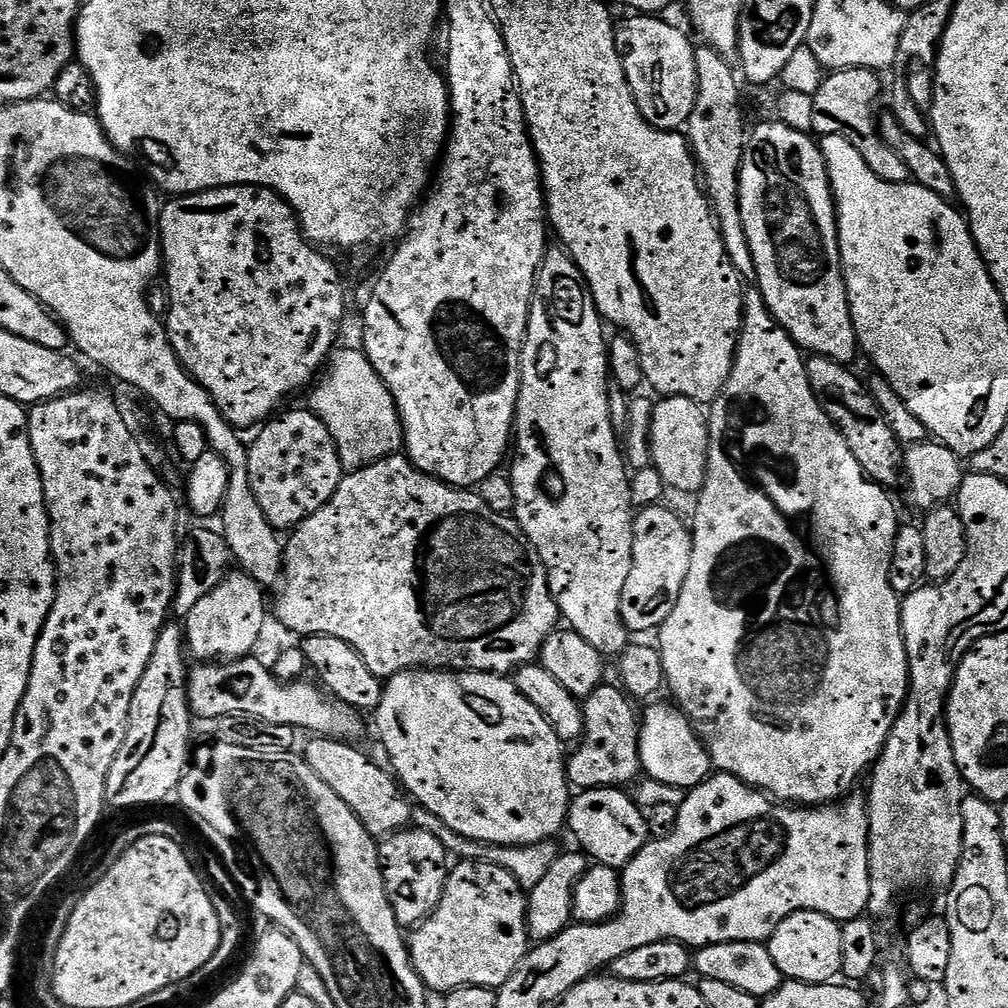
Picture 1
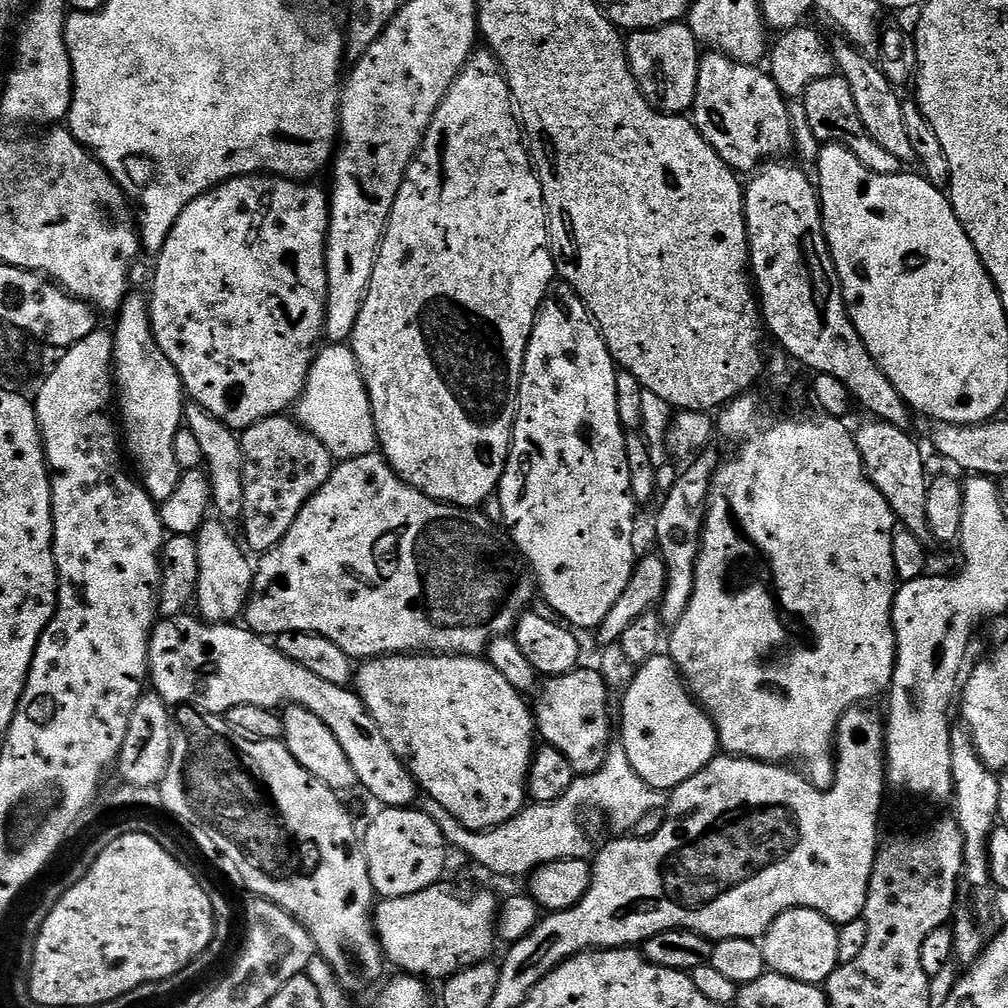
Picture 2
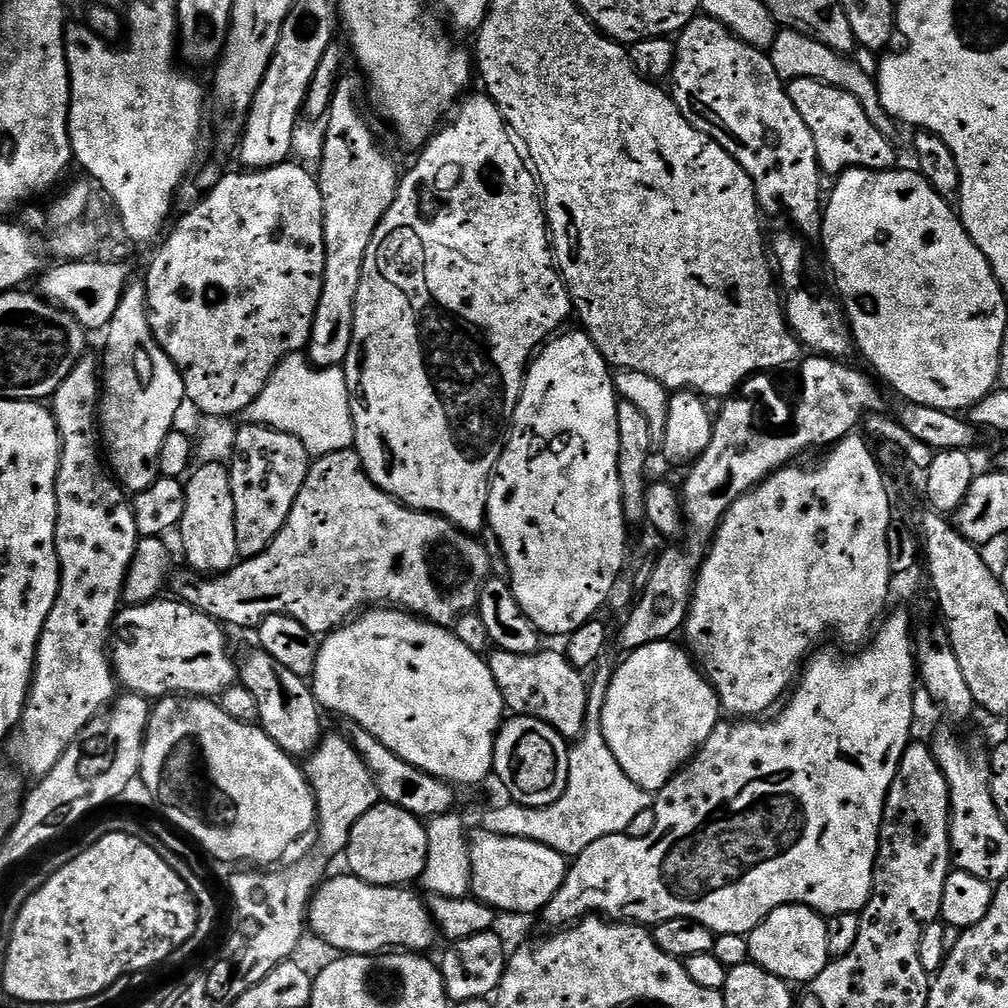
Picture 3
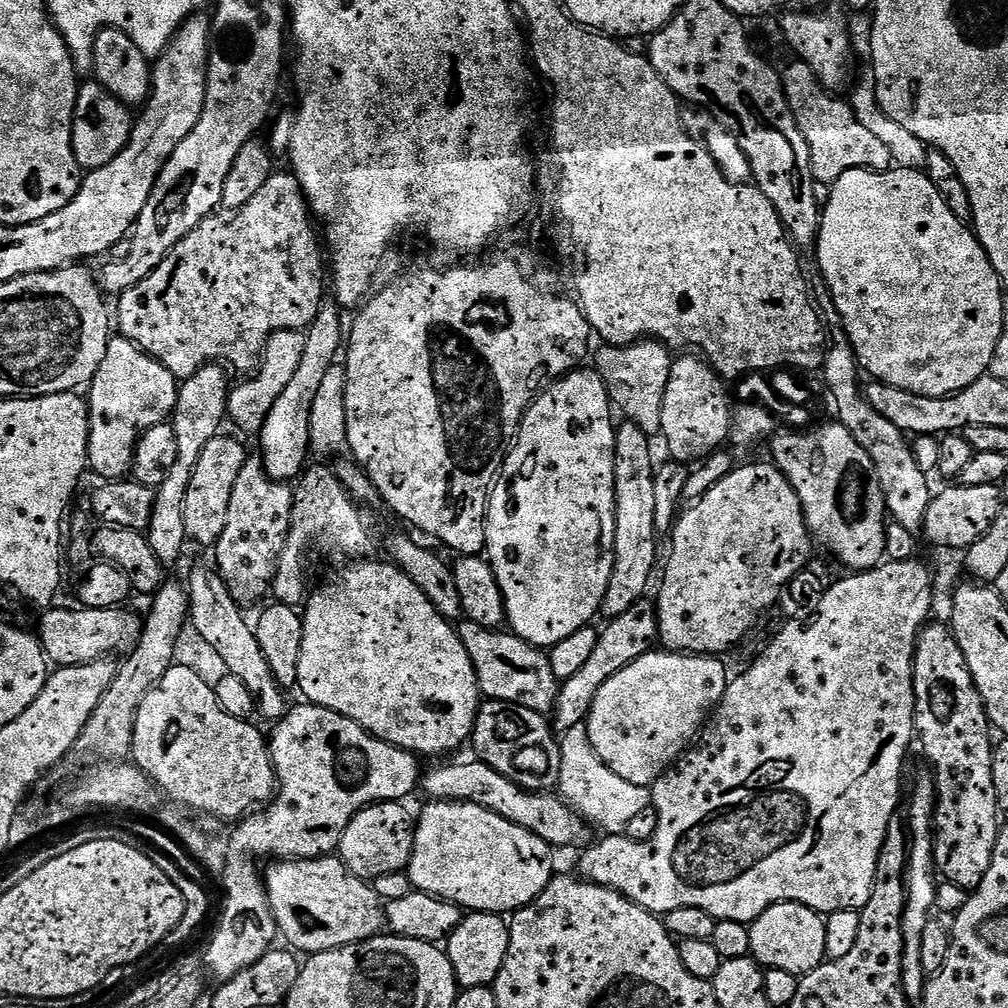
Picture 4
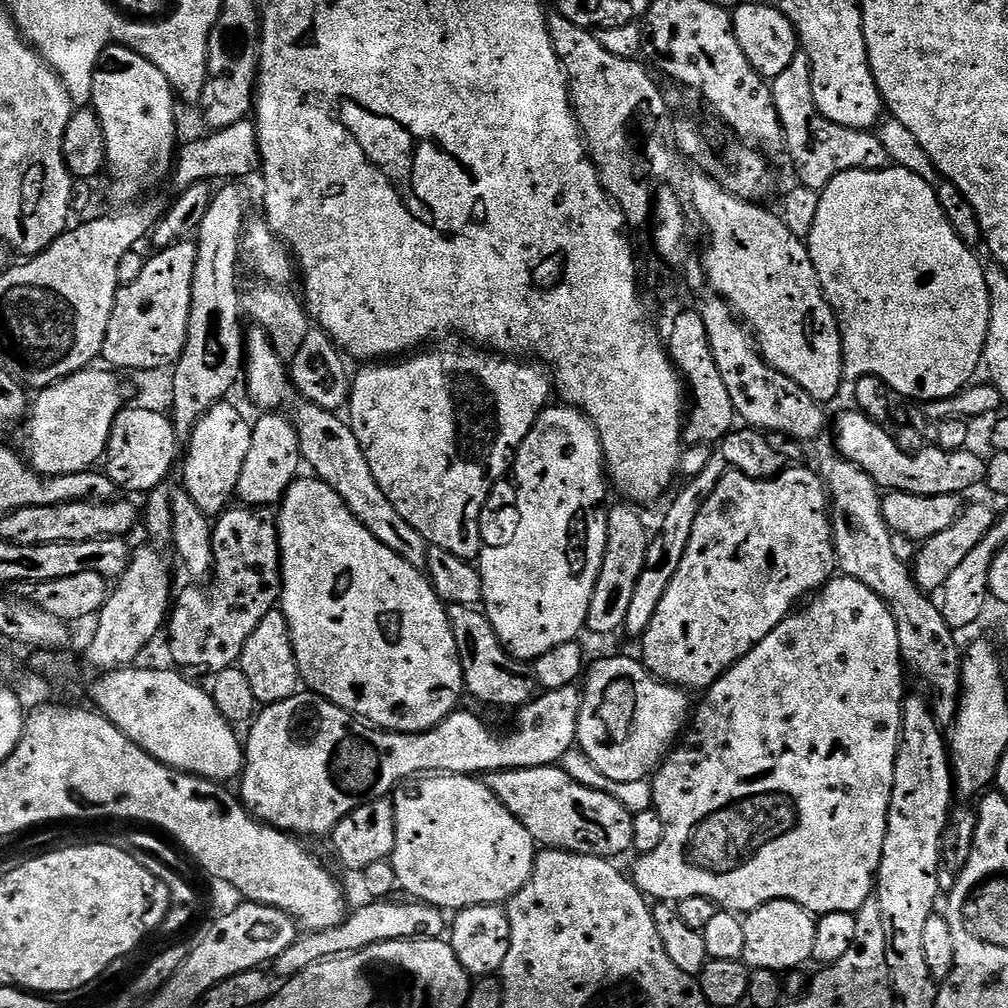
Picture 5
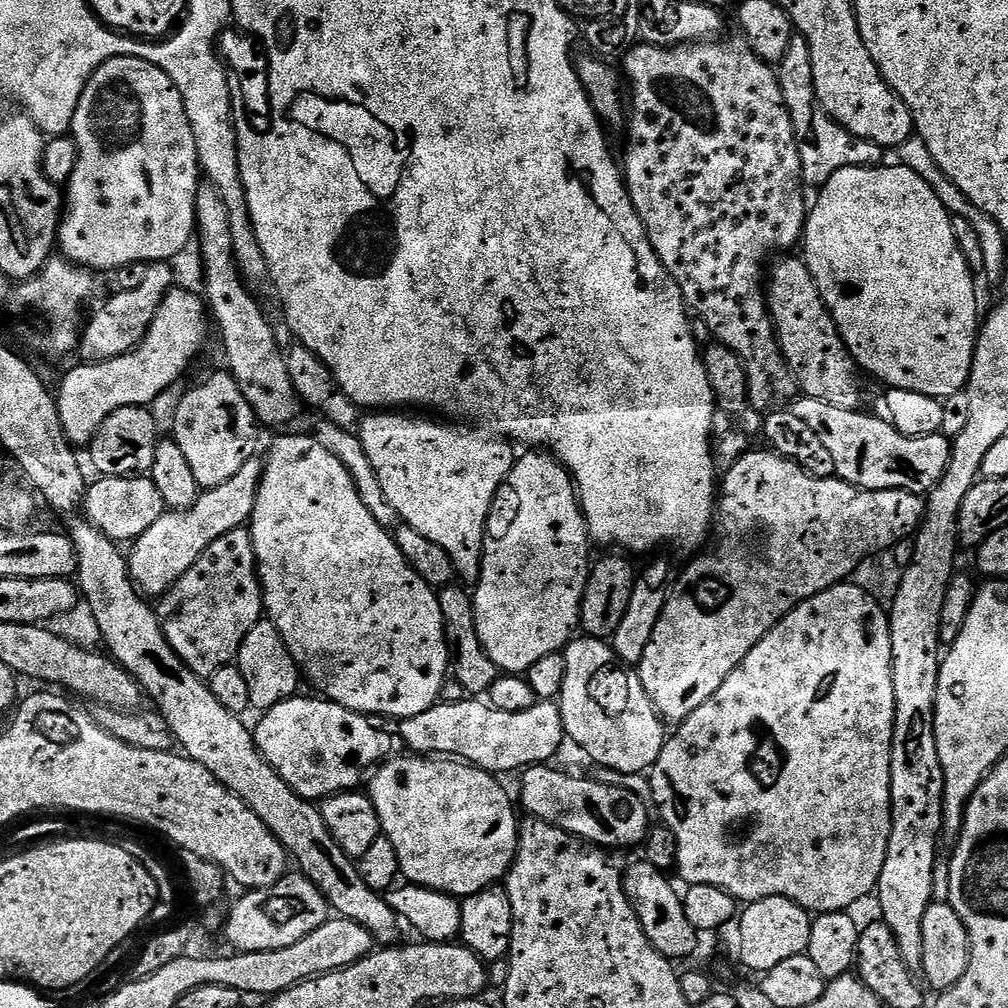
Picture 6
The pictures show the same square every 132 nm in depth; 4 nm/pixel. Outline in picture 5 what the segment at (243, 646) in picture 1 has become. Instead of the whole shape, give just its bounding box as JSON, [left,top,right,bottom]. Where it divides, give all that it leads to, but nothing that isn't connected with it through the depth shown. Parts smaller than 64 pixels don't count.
[182,403,253,518]

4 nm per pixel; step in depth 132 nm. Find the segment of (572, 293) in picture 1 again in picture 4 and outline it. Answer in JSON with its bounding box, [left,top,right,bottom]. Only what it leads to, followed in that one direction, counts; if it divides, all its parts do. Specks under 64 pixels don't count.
[484,370,616,649]

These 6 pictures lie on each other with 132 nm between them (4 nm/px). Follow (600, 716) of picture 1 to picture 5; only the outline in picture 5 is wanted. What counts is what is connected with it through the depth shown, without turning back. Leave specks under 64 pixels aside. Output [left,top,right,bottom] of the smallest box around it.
[447,604,538,708]

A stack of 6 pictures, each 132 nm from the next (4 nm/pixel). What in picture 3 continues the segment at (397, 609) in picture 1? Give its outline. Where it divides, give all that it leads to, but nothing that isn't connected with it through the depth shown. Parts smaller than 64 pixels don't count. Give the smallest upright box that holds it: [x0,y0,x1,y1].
[170,448,493,638]

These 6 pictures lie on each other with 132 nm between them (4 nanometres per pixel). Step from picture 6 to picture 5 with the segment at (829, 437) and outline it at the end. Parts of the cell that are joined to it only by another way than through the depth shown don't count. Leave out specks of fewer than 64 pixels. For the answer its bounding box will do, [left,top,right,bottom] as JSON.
[836,408,987,496]

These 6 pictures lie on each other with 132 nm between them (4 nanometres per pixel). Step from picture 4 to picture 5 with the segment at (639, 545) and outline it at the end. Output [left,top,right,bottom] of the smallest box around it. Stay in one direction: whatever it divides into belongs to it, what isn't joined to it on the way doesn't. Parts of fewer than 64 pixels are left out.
[587,502,650,636]

